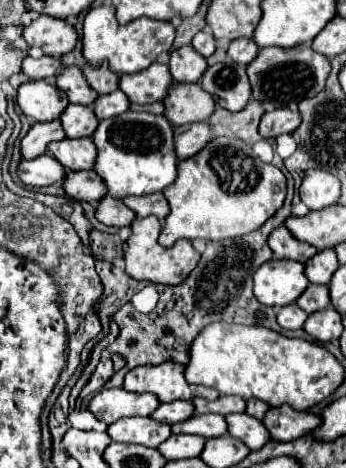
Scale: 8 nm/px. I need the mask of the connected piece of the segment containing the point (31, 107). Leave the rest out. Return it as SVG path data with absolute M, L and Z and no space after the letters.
M30 80L18 88L16 98L24 116L34 122L50 122L56 120L68 106L66 96L48 80Z

